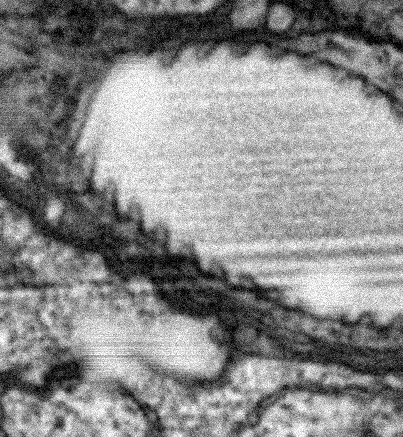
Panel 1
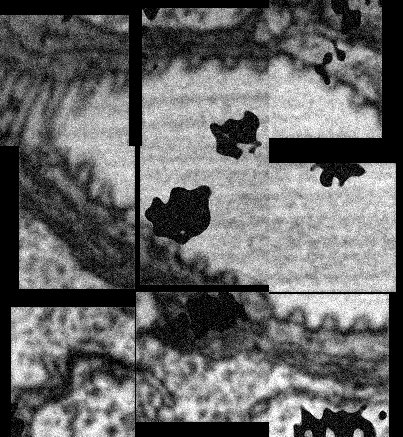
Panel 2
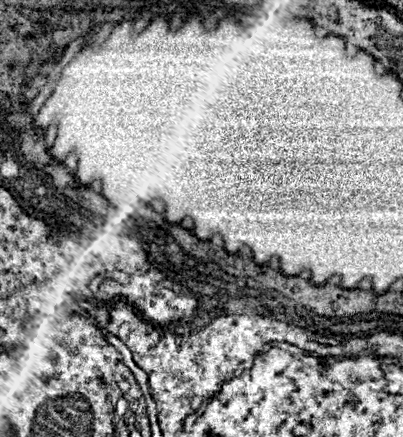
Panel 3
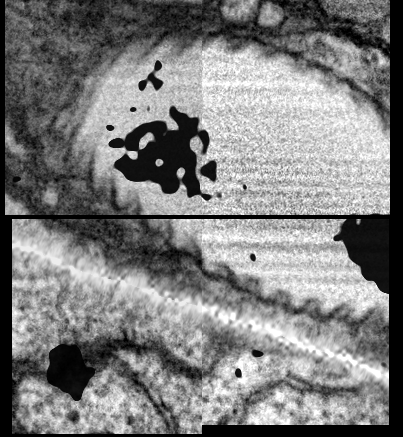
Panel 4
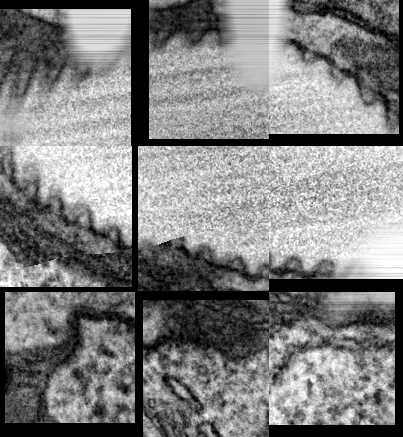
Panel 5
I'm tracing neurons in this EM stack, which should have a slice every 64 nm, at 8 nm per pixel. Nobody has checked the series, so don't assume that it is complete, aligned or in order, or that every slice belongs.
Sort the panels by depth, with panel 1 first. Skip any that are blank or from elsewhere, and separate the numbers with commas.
1, 4, 3, 2, 5

